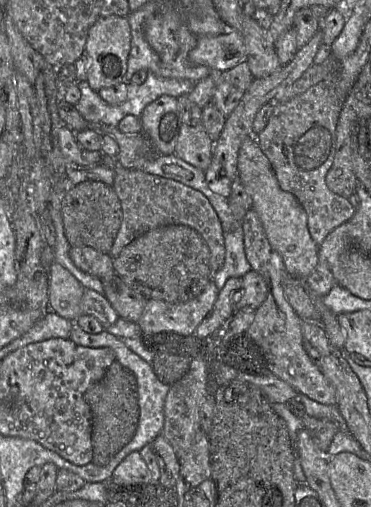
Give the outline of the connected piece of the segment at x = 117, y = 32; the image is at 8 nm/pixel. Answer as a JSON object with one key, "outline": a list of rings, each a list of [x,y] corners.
{"outline":[[[108,16],[98,19],[88,31],[85,56],[88,59],[86,82],[94,91],[113,87],[125,80],[131,49],[131,31],[127,17]]]}

